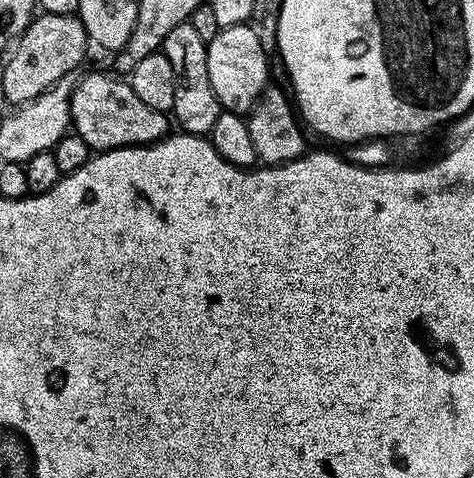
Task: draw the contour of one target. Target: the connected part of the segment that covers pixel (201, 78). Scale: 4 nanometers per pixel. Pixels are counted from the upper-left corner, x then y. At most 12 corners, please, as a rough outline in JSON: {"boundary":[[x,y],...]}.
{"boundary":[[191,22],[166,34],[171,115],[207,137],[222,111],[210,86],[208,41]]}

